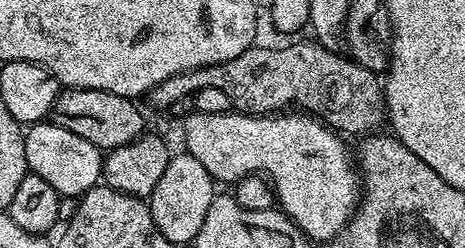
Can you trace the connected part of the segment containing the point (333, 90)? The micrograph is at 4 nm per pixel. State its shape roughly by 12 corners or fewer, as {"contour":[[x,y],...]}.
{"contour":[[315,39],[250,46],[165,79],[168,110],[218,88],[253,116],[296,107],[342,134],[387,121],[380,76]]}

